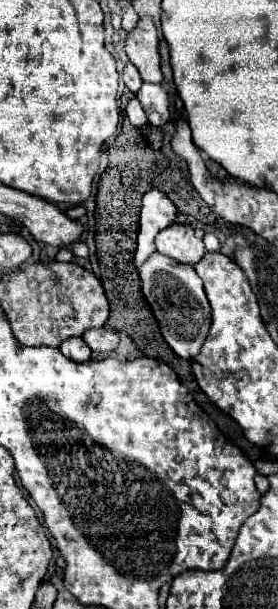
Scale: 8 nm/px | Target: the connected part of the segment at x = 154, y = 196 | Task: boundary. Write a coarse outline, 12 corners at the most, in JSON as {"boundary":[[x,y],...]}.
{"boundary":[[158,189],[142,197],[134,263],[154,249],[154,237],[174,223],[178,207]]}

